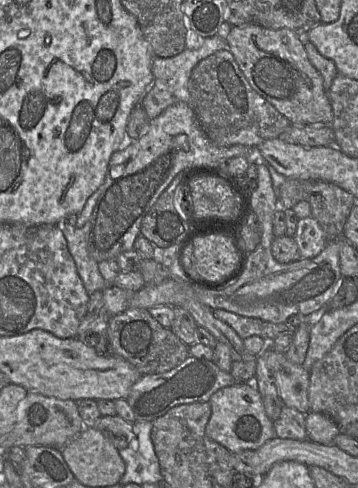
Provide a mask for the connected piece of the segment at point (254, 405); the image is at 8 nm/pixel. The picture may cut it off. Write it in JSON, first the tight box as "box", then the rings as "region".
{"box":[205,382,275,454],"region":[[[253,382],[223,387],[212,394],[208,402],[211,415],[205,433],[233,454],[247,449],[255,451],[275,436],[273,421],[267,416],[261,395]]]}

